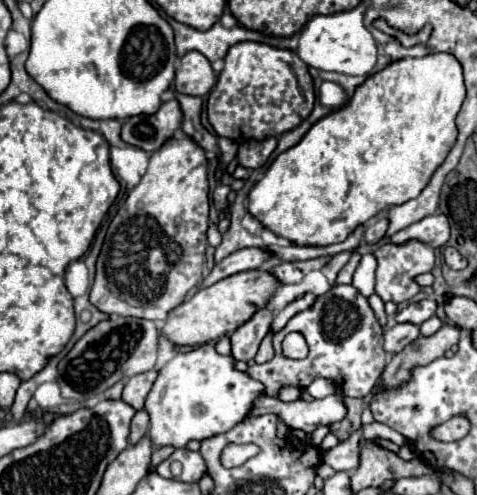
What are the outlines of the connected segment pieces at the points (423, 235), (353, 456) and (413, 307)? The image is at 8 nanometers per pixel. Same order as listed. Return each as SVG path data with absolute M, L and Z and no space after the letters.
M434 214L434 216L426 216L426 220L418 220L418 224L412 224L410 228L396 232L390 238L390 242L402 246L408 244L410 240L418 240L432 248L440 248L448 242L448 236L450 236L448 218L444 214Z
M360 430L350 434L350 438L346 438L344 444L326 450L326 458L323 458L323 462L330 464L336 472L354 472L360 464L358 440L360 440Z
M426 298L426 300L420 300L420 302L414 302L414 304L408 304L404 310L400 310L396 314L396 322L400 324L416 324L420 326L422 322L426 322L428 318L434 316L438 308L438 302L432 300L432 298Z

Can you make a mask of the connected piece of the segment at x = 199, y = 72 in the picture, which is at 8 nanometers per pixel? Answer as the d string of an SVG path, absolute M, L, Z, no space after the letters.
M188 52L186 56L182 56L180 66L176 68L176 92L188 96L206 96L214 82L216 76L206 56L202 56L200 52Z

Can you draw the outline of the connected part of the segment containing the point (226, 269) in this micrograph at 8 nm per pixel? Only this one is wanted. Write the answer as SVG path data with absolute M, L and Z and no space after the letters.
M244 248L244 250L238 250L238 252L230 254L226 260L218 262L218 264L212 268L212 272L210 272L210 274L204 278L204 282L202 282L202 288L212 286L212 284L216 284L218 280L228 278L228 276L232 276L232 274L236 274L236 272L260 268L260 264L266 262L268 258L270 258L270 256L268 256L264 250L260 250L260 248Z

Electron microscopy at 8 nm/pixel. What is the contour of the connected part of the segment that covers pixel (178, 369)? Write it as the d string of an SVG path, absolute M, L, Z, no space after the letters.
M202 344L198 350L174 356L158 374L144 410L150 414L148 438L154 446L186 448L190 440L206 440L228 432L244 420L252 402L264 394L258 380L232 368L232 356L220 356L214 346Z

